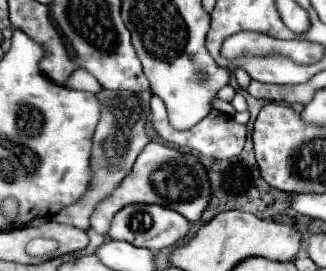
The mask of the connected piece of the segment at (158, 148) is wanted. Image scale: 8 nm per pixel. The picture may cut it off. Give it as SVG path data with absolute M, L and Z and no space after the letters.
M148 143L144 151L138 155L134 169L122 181L122 185L110 195L110 205L114 209L124 209L134 203L154 203L166 209L174 209L184 215L188 221L200 221L206 205L210 203L210 183L208 169L200 163L200 159L192 153L182 153L162 143Z

